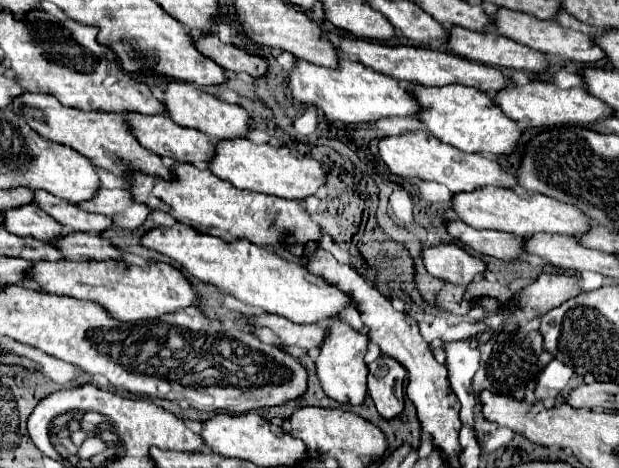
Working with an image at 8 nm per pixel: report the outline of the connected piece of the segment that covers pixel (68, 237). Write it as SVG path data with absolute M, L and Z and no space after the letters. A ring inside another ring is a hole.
M65 233L55 241L63 259L71 261L105 261L105 259L121 259L121 253L105 239L93 233Z

